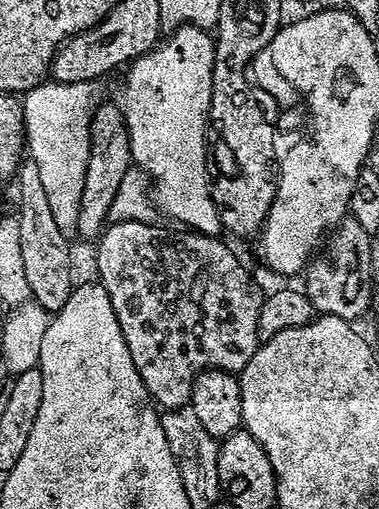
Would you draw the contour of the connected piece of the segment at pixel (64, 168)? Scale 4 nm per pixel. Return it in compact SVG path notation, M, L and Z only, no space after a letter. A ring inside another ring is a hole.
M47 79L32 90L25 92L22 97L24 107L24 135L26 138L26 153L31 161L38 163L38 179L42 179L42 188L46 191L46 196L50 202L50 212L54 214L54 219L58 223L58 227L62 227L65 231L75 230L76 220L78 219L79 200L82 199L83 179L87 171L87 161L90 159L91 151L91 121L94 106L97 104L96 98L97 86L93 82L60 82L53 79Z

